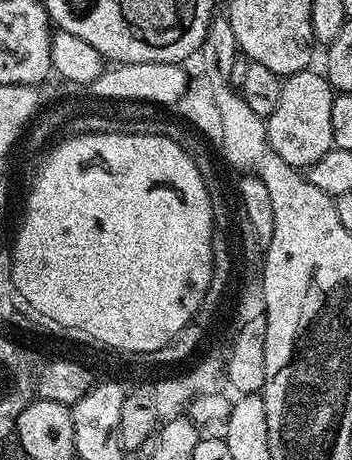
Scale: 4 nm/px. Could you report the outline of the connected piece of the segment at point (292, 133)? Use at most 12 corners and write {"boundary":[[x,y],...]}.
{"boundary":[[308,68],[283,78],[267,139],[306,168],[333,149],[336,91]]}

